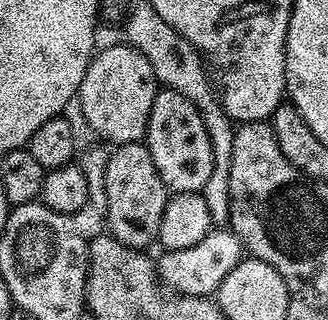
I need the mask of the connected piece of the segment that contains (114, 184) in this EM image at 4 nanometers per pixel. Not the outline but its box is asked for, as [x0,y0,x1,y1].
[104,141,168,250]

